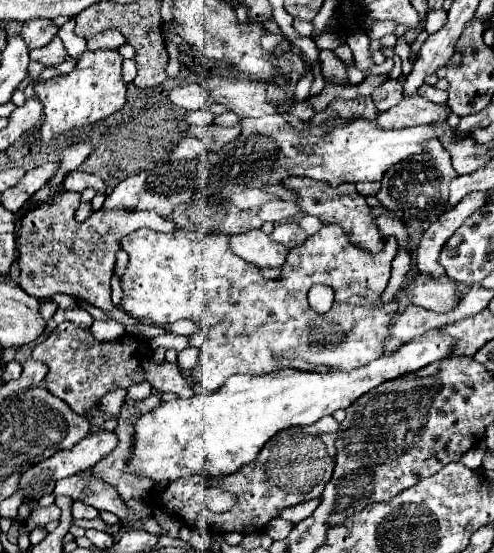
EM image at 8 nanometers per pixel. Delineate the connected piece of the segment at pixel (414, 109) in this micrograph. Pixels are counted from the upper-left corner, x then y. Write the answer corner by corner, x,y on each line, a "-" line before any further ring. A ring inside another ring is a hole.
403,94
397,106
385,112
377,112
373,124
381,128
407,128
407,126
431,124
431,122
445,120
445,118
447,118
447,106
433,104
421,96

